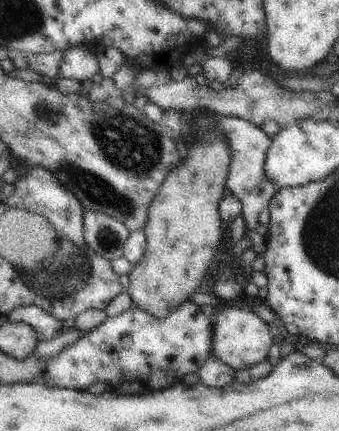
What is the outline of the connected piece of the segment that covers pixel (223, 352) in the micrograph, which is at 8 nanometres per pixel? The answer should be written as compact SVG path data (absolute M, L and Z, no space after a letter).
M228 307L213 316L212 356L235 371L249 369L268 355L274 330L255 312L244 307Z

